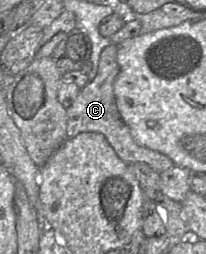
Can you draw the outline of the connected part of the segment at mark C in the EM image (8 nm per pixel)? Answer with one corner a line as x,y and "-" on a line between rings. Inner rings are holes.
116,44
106,46
100,55
98,72
95,78
81,88
74,102
66,109
67,137
72,138
82,132
98,132
104,135
117,156
127,164
142,162
149,165
157,173
162,173
174,166
173,161
166,155
138,145
117,108
114,94
114,82
120,67
117,61

